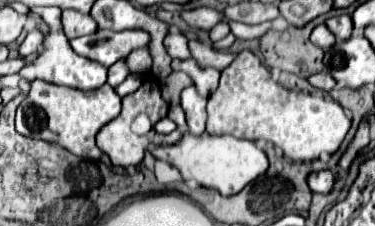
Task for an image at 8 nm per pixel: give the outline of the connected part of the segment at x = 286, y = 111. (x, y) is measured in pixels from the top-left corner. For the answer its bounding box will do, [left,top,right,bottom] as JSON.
[208,50,352,162]

